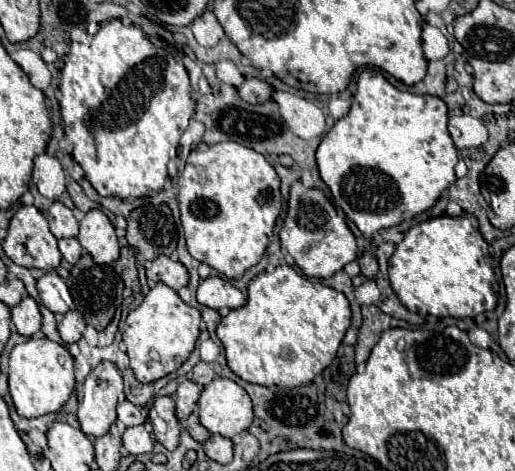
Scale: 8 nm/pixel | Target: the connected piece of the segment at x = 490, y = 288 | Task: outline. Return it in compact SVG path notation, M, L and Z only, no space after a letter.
M463 213L457 217L441 215L441 217L433 217L429 221L417 223L405 233L403 241L395 247L395 253L389 259L389 279L391 279L393 291L397 293L397 297L409 311L419 313L421 317L425 317L425 315L455 317L455 319L473 317L477 311L487 309L493 303L493 295L497 293L495 273L489 267L491 255L489 255L487 247L489 247L489 243L483 241L477 221L469 213Z

